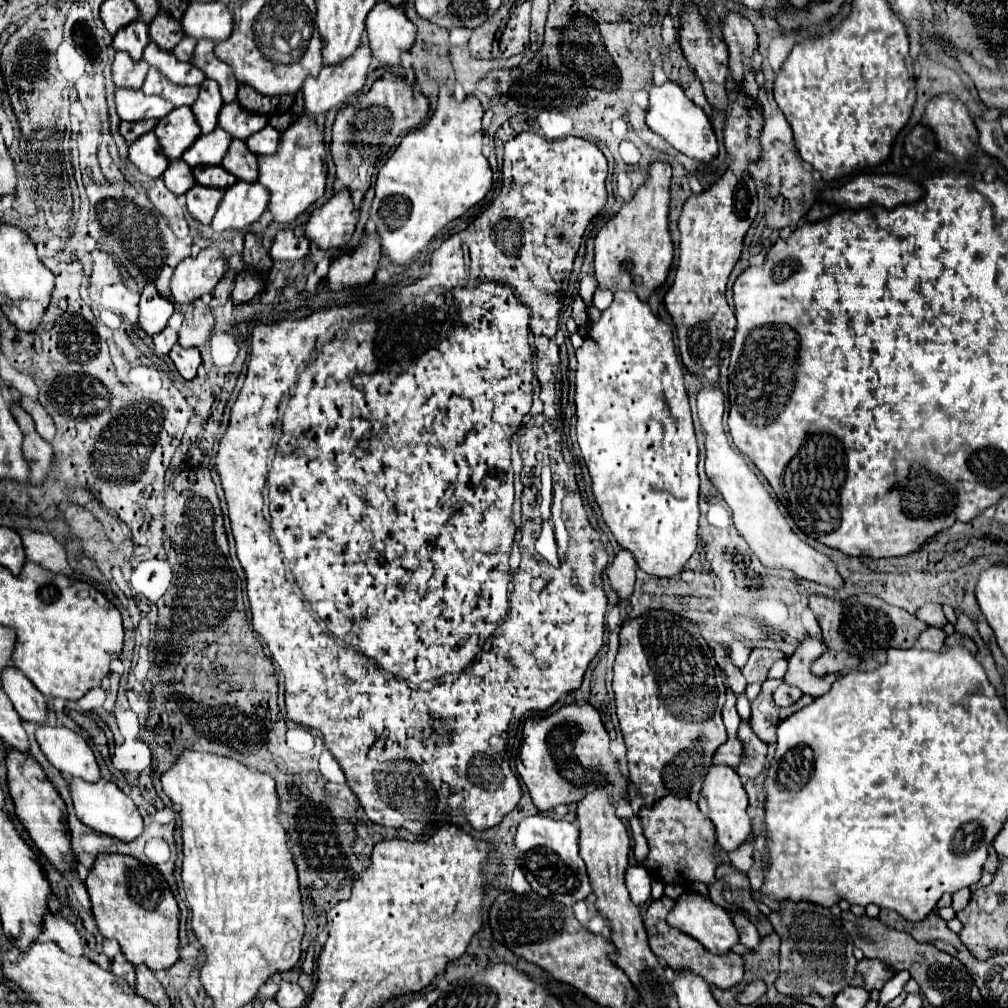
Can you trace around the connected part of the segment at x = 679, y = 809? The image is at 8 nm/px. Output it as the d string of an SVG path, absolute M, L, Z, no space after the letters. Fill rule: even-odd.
M664 796L651 808L642 807L639 820L649 844L647 868L665 878L665 884L681 882L681 878L687 878L685 882L701 880L709 884L715 880L717 866L729 860L727 852L717 846L713 822L688 797Z

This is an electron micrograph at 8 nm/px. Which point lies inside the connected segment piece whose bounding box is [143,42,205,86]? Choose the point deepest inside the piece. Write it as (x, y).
(184, 73)

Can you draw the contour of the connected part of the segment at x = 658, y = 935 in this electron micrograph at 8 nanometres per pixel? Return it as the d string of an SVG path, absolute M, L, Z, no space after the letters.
M663 896L661 900L655 900L655 904L649 906L647 914L643 916L647 934L649 934L649 946L653 950L653 954L665 962L665 966L673 968L673 970L693 970L693 974L699 974L705 982L715 984L717 988L731 988L733 984L741 982L743 978L743 958L737 954L709 954L695 938L683 934L677 928L671 928L665 920L665 916L669 914L669 910L673 908L673 900L669 900L667 896Z

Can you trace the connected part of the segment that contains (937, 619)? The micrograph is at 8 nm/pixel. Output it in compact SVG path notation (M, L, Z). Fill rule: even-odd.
M925 604L917 610L915 614L919 620L923 620L927 626L935 626L935 628L943 628L947 624L947 618L941 610L939 604Z

